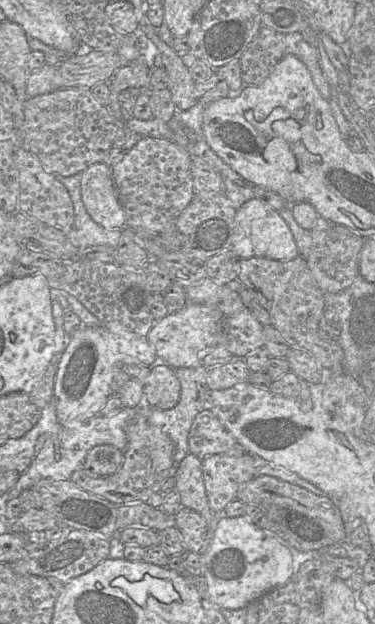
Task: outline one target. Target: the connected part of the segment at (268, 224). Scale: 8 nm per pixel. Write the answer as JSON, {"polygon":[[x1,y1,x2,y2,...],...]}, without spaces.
{"polygon":[[251,199,236,212,232,235,232,249,240,259,266,257,290,261,299,256,293,234,279,211,258,199]]}

